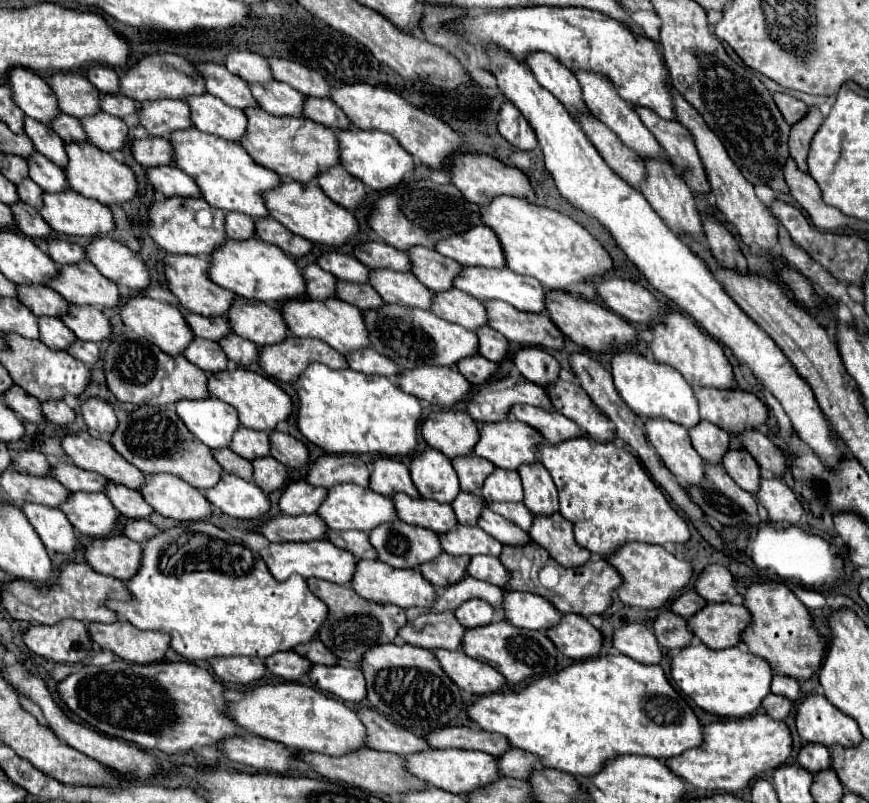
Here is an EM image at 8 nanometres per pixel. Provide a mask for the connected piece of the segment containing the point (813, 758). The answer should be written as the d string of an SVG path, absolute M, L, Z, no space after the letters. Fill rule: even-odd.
M804 744L804 748L798 754L798 762L812 774L816 774L818 770L830 768L830 764L832 764L830 758L832 756L826 746L810 746L810 744Z

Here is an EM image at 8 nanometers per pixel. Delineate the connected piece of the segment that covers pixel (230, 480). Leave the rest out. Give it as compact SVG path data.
M226 472L214 488L204 490L204 496L212 502L212 506L238 520L254 520L270 512L268 496L258 490L254 482L246 482Z

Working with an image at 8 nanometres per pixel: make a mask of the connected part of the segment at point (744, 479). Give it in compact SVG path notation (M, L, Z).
M730 448L726 458L722 460L722 466L730 474L730 478L746 492L756 496L760 488L760 466L758 462L748 454L748 450L734 450Z

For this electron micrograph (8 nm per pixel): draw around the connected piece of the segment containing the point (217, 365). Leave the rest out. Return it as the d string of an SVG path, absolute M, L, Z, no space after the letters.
M194 338L194 344L186 348L186 358L210 374L228 368L228 358L218 342L206 342L204 338Z

